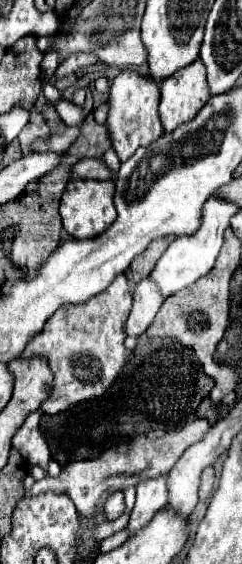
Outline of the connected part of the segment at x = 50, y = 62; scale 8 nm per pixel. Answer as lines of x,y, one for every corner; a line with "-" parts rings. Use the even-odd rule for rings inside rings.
45,53
45,59
43,59
43,75
47,77
47,79
51,79
53,75
55,75
55,69
57,69
57,65
59,65
59,59
57,59
57,55
55,53

